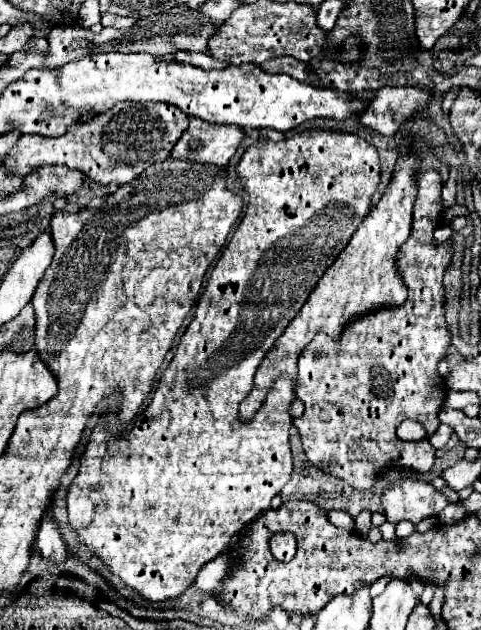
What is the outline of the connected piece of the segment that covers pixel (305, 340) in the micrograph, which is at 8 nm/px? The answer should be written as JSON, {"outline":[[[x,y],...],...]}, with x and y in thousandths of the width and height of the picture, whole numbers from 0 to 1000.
{"outline":[[[838,217],[838,227],[830,230],[830,249],[821,259],[817,284],[805,294],[800,306],[792,310],[784,329],[771,332],[771,338],[751,351],[742,367],[734,370],[726,392],[709,398],[692,424],[676,430],[672,443],[659,449],[651,468],[634,478],[634,487],[617,497],[609,513],[593,522],[593,532],[584,532],[568,554],[559,554],[555,567],[538,579],[530,592],[530,611],[522,624],[501,637],[497,659],[501,665],[522,665],[526,656],[543,646],[555,617],[568,611],[568,605],[597,592],[605,602],[617,595],[617,567],[622,560],[647,544],[651,532],[672,525],[688,535],[705,535],[713,519],[746,503],[767,497],[771,490],[800,487],[800,484],[830,484],[846,475],[846,456],[834,443],[834,433],[825,430],[825,398],[834,395],[834,386],[850,379],[854,357],[859,357],[859,322],[867,310],[867,268],[871,268],[875,249],[859,233],[859,217]]]}

